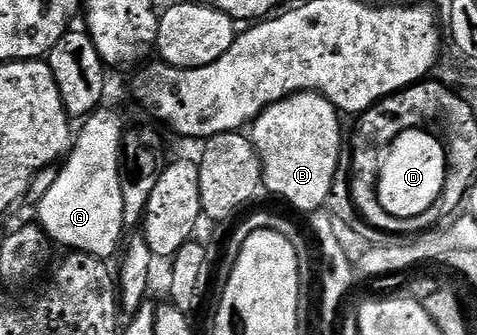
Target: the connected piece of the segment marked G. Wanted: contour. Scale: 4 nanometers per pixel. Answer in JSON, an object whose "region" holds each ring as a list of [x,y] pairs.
{"region":[[[97,109],[83,120],[84,128],[81,131],[79,128],[72,150],[68,152],[62,166],[56,172],[54,185],[38,205],[38,211],[40,211],[38,226],[51,242],[53,239],[54,242],[68,247],[64,249],[85,251],[88,255],[108,261],[116,250],[117,252],[121,250],[120,238],[124,235],[124,239],[126,235],[123,225],[122,189],[119,187],[120,147],[123,145],[126,125],[120,120],[118,112],[104,110]]]}

